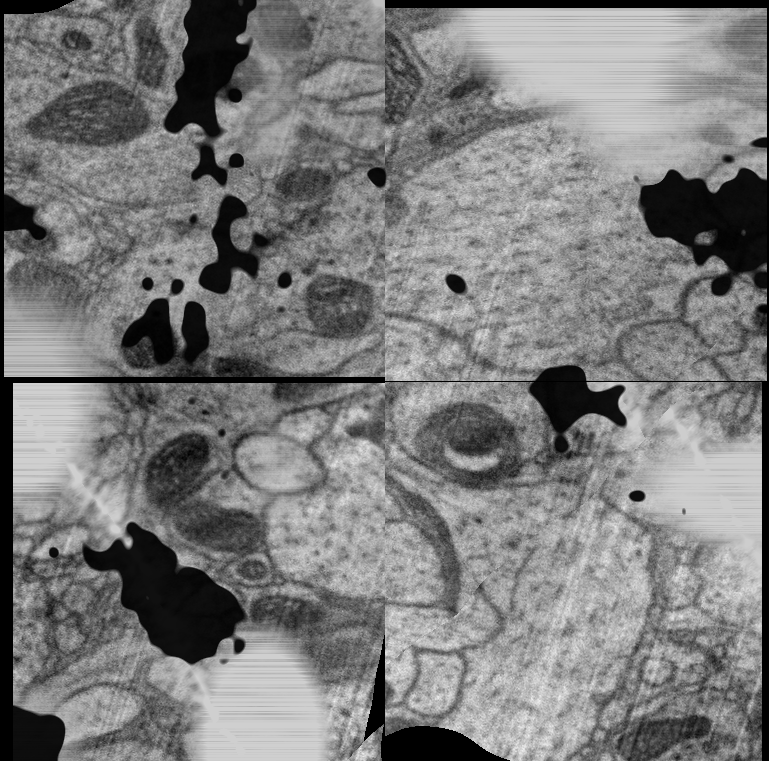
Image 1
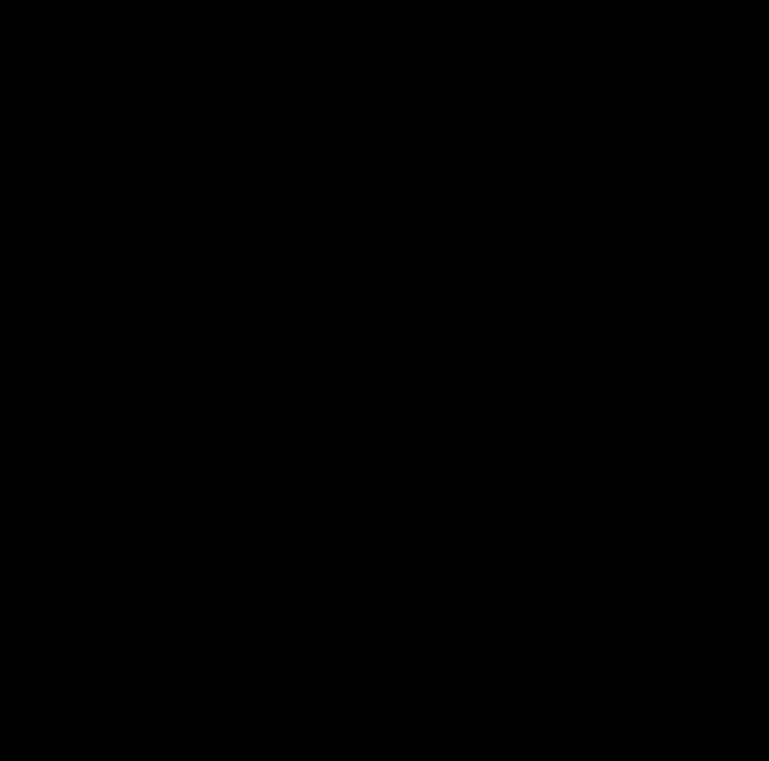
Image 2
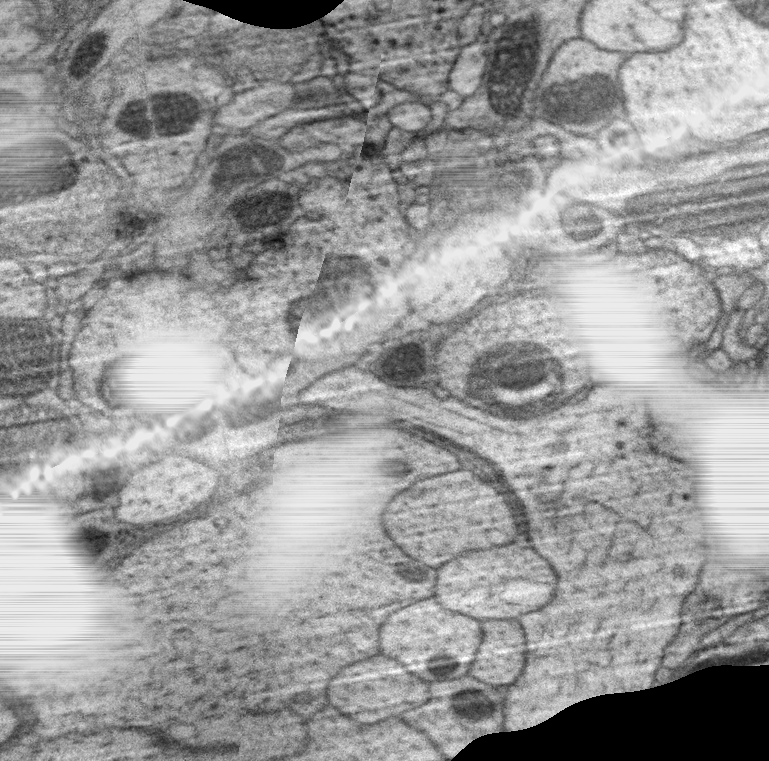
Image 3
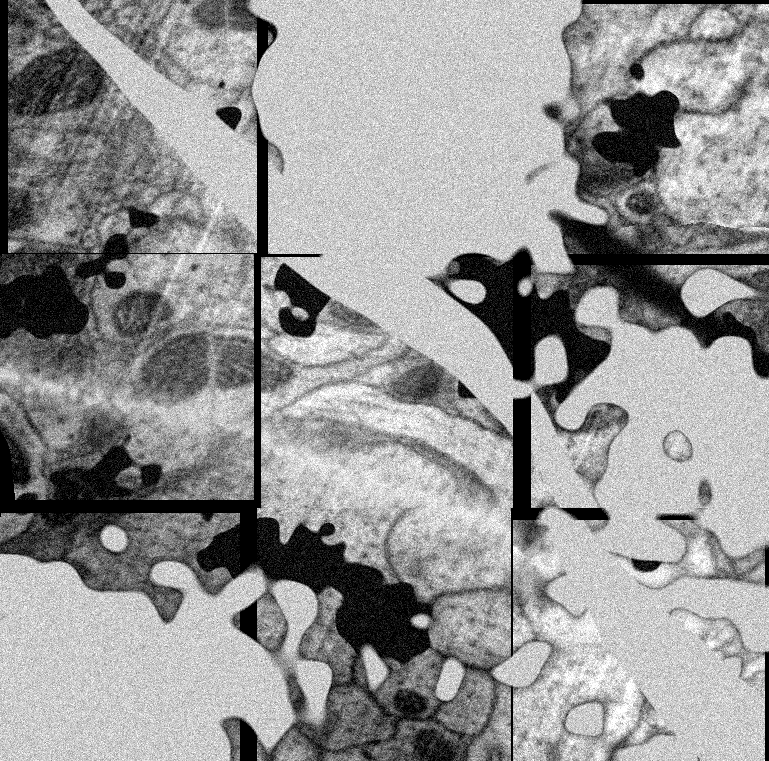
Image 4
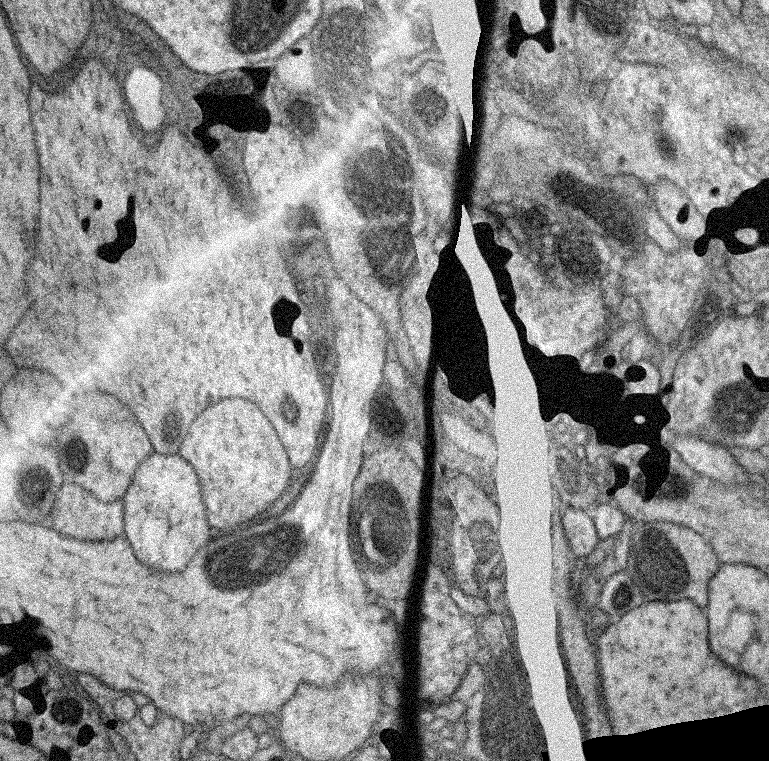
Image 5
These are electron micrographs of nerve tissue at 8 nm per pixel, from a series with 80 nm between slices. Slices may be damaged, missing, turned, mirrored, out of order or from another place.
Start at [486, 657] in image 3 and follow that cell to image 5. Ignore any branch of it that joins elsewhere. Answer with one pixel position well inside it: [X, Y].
[78, 517]

